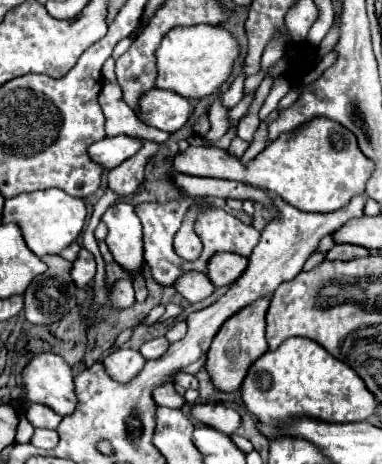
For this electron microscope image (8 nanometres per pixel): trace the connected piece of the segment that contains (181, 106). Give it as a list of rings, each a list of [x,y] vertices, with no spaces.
[[[152,90],[140,98],[140,116],[144,124],[176,132],[194,112],[194,104],[172,90]]]

